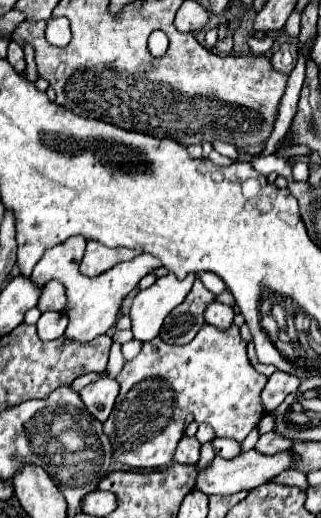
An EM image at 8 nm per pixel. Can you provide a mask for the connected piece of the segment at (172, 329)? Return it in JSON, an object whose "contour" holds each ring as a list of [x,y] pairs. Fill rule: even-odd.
{"contour":[[[196,278],[190,294],[186,300],[174,308],[174,322],[168,320],[168,324],[162,328],[164,340],[172,344],[188,344],[198,334],[200,326],[206,324],[204,310],[208,308],[208,302],[214,302],[214,294]]]}

